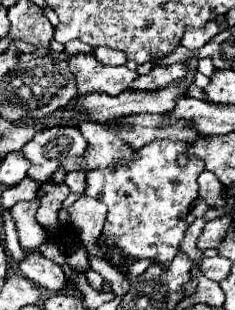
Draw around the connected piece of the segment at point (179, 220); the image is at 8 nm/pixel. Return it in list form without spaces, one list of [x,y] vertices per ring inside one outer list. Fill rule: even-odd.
[[[153,140],[151,144],[147,144],[147,146],[143,146],[141,150],[139,150],[139,158],[135,160],[135,162],[131,162],[131,166],[117,166],[117,168],[97,168],[97,170],[91,170],[89,174],[87,174],[87,190],[85,190],[85,194],[87,196],[93,196],[93,198],[97,198],[97,200],[101,200],[103,204],[107,204],[107,220],[105,220],[105,228],[103,228],[103,238],[105,238],[105,242],[109,244],[109,246],[117,246],[127,258],[131,258],[131,260],[143,260],[143,258],[147,258],[147,260],[153,260],[153,264],[161,264],[161,266],[167,266],[173,258],[175,258],[175,254],[179,252],[179,248],[181,248],[181,242],[183,242],[183,238],[185,238],[185,230],[187,230],[187,222],[185,222],[185,218],[187,218],[187,214],[189,214],[189,210],[191,210],[191,204],[197,200],[197,176],[205,170],[205,162],[203,160],[199,160],[197,156],[189,156],[187,154],[187,150],[189,150],[189,146],[191,144],[187,144],[187,142],[179,142],[179,140]],[[179,156],[187,156],[187,164],[185,166],[179,166]]]

